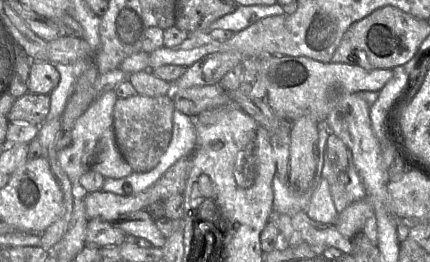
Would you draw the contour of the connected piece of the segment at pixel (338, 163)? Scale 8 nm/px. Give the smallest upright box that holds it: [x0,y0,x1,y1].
[322,132,367,214]

